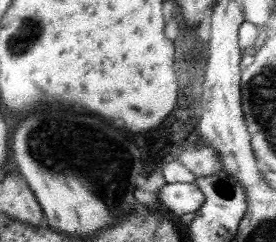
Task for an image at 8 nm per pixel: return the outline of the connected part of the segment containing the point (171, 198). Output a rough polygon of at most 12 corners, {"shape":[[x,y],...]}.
{"shape":[[166,183],[157,194],[176,217],[197,212],[205,195],[196,183]]}

